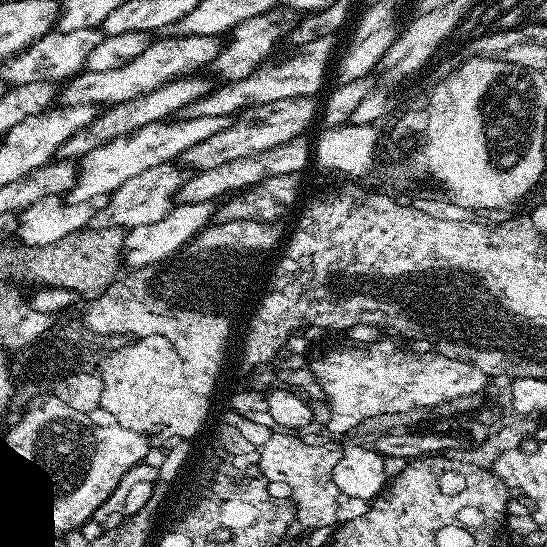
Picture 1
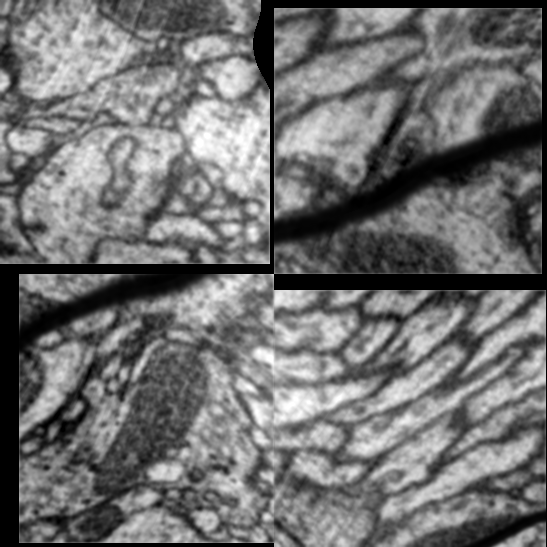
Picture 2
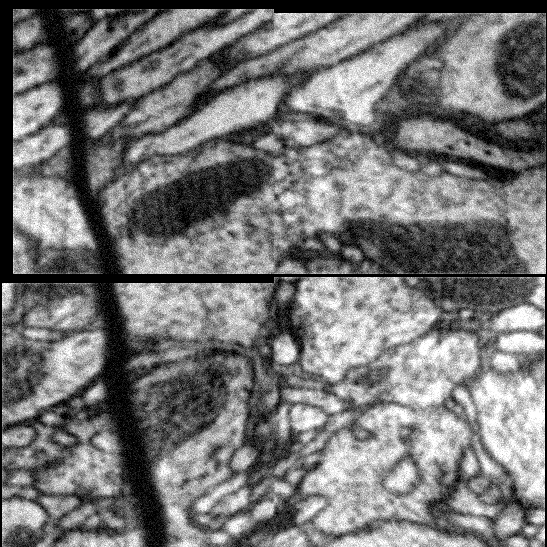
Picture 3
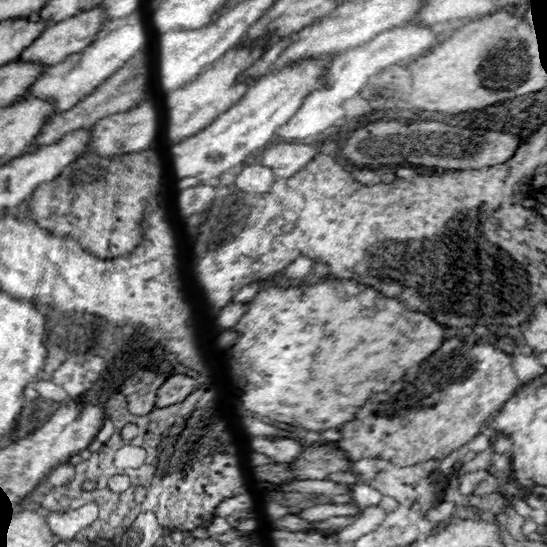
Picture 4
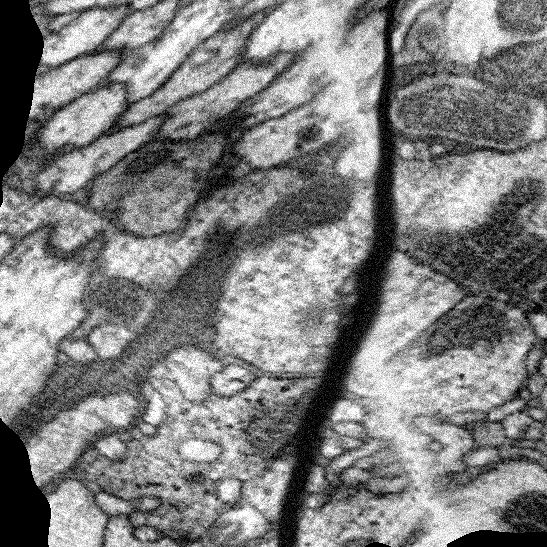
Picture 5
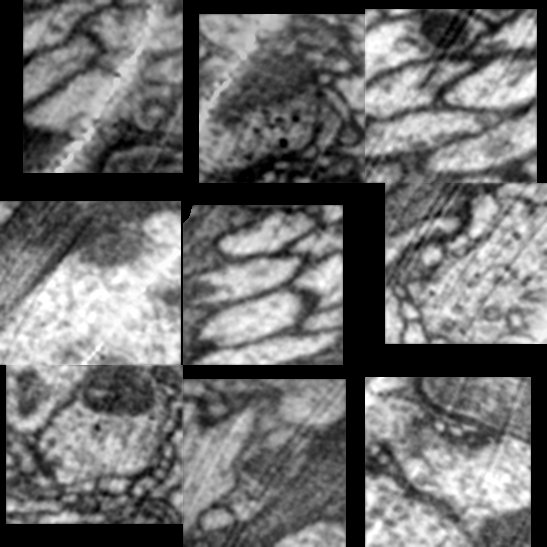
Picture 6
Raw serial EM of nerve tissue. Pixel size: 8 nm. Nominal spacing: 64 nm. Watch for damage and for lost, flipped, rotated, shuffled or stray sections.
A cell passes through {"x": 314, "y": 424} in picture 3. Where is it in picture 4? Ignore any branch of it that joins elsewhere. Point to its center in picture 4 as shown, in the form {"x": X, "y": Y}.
{"x": 284, "y": 450}

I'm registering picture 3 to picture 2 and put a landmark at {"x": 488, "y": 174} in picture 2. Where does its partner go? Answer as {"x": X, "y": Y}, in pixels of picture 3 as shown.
{"x": 538, "y": 165}

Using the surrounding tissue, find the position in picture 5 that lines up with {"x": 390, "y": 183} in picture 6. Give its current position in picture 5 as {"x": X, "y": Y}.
{"x": 38, "y": 377}

